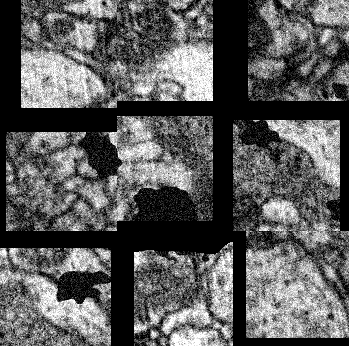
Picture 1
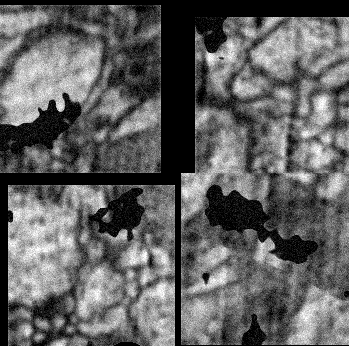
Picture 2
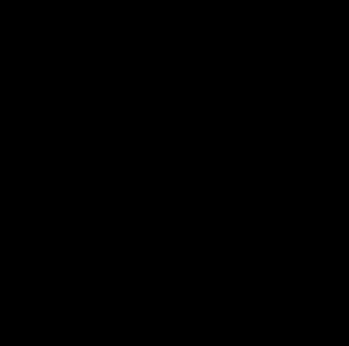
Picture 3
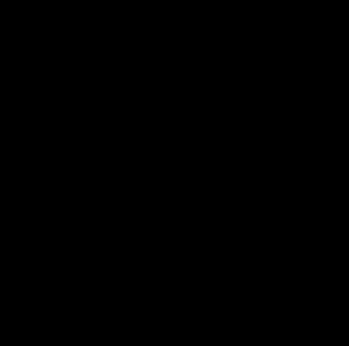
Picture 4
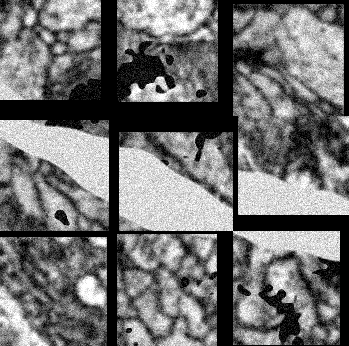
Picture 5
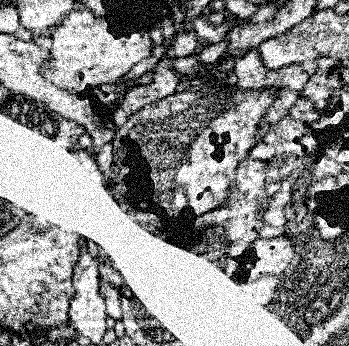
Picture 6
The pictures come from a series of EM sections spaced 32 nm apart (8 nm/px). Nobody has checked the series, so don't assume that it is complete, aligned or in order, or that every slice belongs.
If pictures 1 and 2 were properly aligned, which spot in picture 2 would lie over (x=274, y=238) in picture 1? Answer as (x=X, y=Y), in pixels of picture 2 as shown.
(x=58, y=300)

